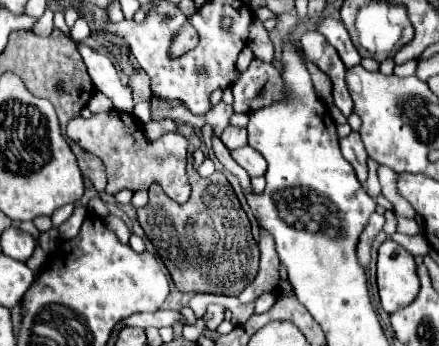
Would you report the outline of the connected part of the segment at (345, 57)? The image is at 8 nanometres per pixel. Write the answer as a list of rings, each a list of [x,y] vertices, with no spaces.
[[[322,18],[318,22],[318,32],[338,50],[342,62],[346,64],[346,68],[356,66],[361,62],[361,56],[354,48],[344,24],[340,20],[332,20],[332,18]]]

